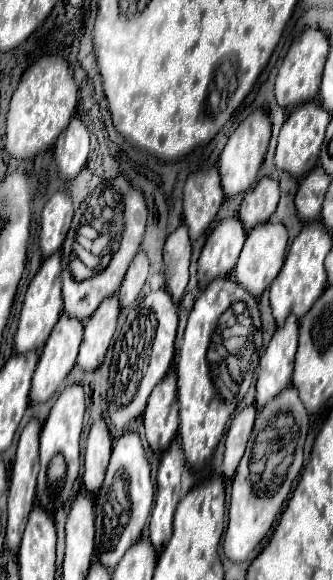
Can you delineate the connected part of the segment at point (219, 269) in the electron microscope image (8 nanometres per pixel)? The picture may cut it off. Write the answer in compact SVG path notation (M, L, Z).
M235 217L223 219L211 231L197 263L197 279L201 289L205 289L213 279L227 277L233 271L245 237L245 229Z

